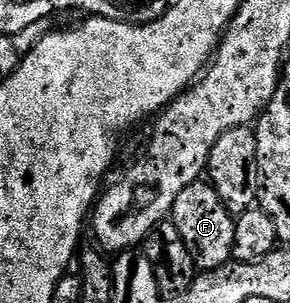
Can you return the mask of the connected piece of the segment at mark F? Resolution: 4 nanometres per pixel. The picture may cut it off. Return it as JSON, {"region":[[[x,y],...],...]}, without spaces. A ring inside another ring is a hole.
{"region":[[[193,179],[179,191],[179,195],[173,199],[171,210],[171,220],[173,226],[183,235],[183,243],[189,249],[193,256],[193,264],[198,270],[208,271],[211,269],[220,269],[222,265],[230,264],[233,256],[233,244],[235,243],[235,217],[230,213],[227,206],[221,202],[219,195],[213,190],[212,185],[205,179]]]}

